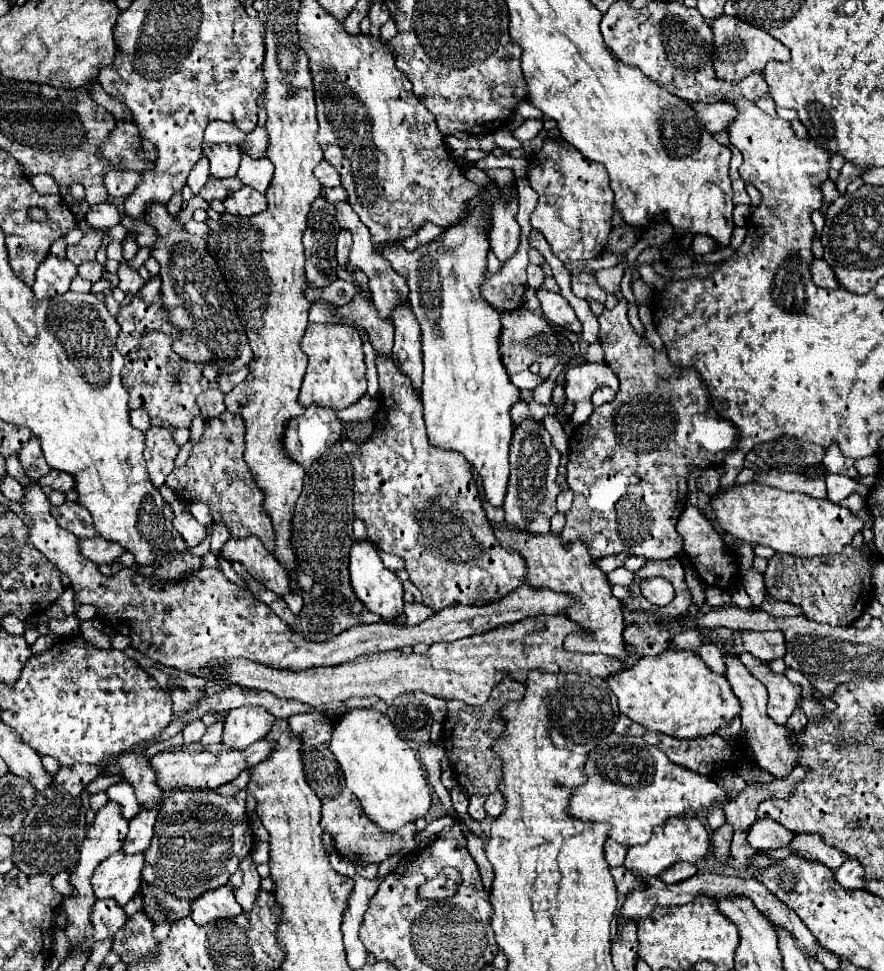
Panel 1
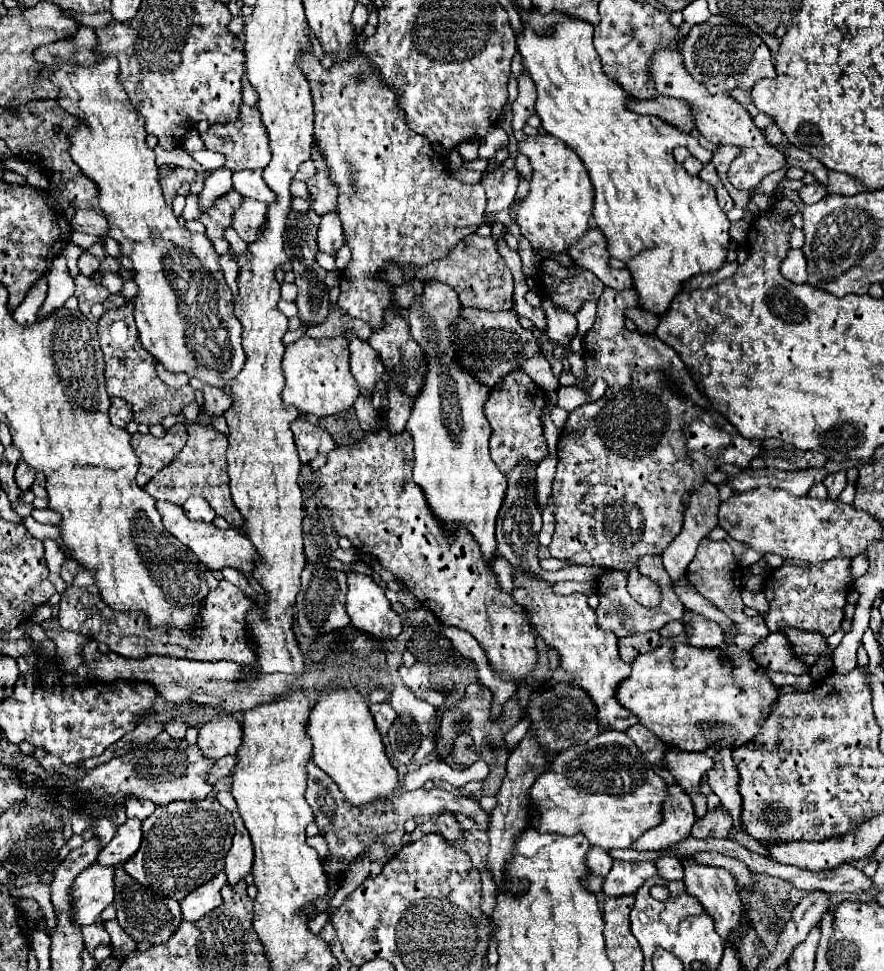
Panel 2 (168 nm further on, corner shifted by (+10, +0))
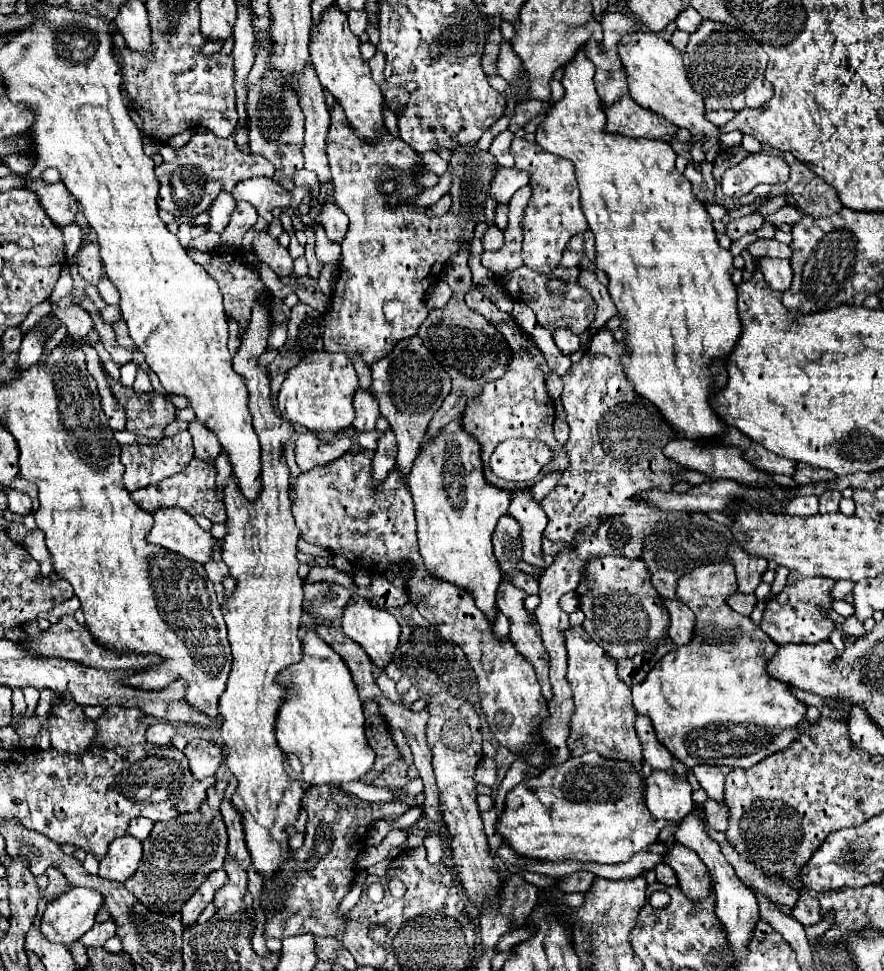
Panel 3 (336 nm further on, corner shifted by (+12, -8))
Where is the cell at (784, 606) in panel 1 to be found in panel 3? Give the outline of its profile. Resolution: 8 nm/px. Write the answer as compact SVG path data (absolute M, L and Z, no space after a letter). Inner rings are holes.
M736 592L736 594L728 596L726 602L728 602L736 612L740 612L742 616L750 616L758 600L756 600L754 594L742 594L742 592Z

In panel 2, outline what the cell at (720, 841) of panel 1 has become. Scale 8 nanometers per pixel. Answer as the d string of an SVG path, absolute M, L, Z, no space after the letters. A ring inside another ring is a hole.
M718 806L714 812L708 812L704 818L700 818L694 828L692 828L692 836L696 838L728 838L732 830L732 820L730 814Z

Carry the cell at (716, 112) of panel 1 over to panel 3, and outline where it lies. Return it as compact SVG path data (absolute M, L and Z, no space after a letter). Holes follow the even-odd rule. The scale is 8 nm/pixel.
M622 96L610 108L604 106L604 114L606 114L604 132L622 134L628 138L658 140L664 134L678 132L678 128L674 124L670 124L662 116L656 116L654 112L648 112L646 108L640 108L630 96Z

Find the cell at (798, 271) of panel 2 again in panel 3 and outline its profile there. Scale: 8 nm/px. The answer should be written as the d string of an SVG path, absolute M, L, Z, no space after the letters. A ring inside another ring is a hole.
M756 258L754 266L764 274L764 280L770 288L782 292L792 282L792 268L788 260L772 260L772 258Z

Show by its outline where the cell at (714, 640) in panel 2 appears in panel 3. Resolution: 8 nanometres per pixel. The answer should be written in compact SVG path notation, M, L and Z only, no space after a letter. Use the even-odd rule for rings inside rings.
M664 600L664 606L668 608L670 614L668 636L672 636L672 642L676 646L688 644L694 628L694 612L680 600Z

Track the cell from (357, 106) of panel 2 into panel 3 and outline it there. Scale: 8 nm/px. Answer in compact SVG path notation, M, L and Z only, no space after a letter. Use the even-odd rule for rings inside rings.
M334 104L330 108L332 124L328 130L326 140L326 154L332 170L332 182L334 182L334 202L338 208L344 210L344 214L350 218L350 226L346 232L346 238L342 242L342 262L340 262L340 276L338 286L334 288L332 304L328 318L324 318L324 350L328 352L346 352L350 358L354 354L360 354L364 364L374 364L376 360L384 358L392 352L392 348L404 340L416 334L422 320L428 316L426 308L426 292L428 288L440 280L444 264L458 252L458 240L472 238L474 236L474 222L464 220L456 214L444 214L428 218L426 212L420 212L420 208L384 208L388 200L400 200L400 196L410 196L420 192L422 188L414 182L414 172L410 170L414 164L418 164L418 154L408 148L400 138L394 138L390 132L382 132L382 136L368 144L348 128L344 110L340 104ZM384 168L398 168L404 176L396 180L400 186L398 192L392 196L384 196L380 192L380 178L378 174Z

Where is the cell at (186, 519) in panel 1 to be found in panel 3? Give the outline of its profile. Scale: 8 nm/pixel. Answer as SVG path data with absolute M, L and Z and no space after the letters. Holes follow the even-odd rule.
M158 508L152 512L154 526L146 536L150 544L162 546L194 562L206 564L212 556L212 544L218 540L204 532L196 520L180 508Z

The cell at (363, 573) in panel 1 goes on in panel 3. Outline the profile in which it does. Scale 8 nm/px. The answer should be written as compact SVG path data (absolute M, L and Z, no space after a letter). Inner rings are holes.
M354 594L342 616L342 630L348 638L352 638L354 642L358 642L364 648L364 652L370 656L372 664L376 664L378 668L386 668L392 662L396 648L398 648L400 626L390 612L382 612L380 608L374 608L368 600Z

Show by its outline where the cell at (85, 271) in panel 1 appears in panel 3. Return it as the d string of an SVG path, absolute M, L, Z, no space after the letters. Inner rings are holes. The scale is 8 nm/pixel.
M88 242L84 244L78 254L76 254L76 266L80 276L88 282L88 284L98 284L102 278L102 264L100 264L100 254L98 254L98 244L96 242Z

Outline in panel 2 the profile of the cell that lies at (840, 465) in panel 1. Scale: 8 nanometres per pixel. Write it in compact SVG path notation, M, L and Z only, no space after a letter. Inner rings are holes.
M840 470L840 472L828 474L828 476L824 478L824 484L826 484L826 488L830 490L830 498L836 500L838 494L840 494L840 492L844 490L844 486L846 486L846 472Z

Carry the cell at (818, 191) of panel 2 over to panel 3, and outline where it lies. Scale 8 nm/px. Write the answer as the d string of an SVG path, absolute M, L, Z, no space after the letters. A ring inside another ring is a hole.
M780 208L776 214L772 214L772 216L766 216L764 218L764 222L768 222L768 224L772 224L772 226L782 226L782 224L790 224L790 226L794 226L800 218L802 218L804 214L802 212L796 212L796 208Z

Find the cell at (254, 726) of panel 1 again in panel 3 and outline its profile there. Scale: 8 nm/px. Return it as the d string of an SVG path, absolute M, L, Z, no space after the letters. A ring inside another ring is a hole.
M192 740L184 748L184 756L190 762L192 776L196 780L202 780L202 778L208 778L208 776L216 774L218 766L220 766L220 762L224 758L224 752L222 752L222 748L218 748L212 742Z

